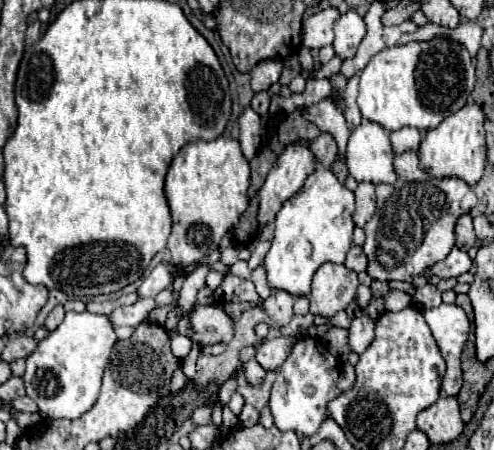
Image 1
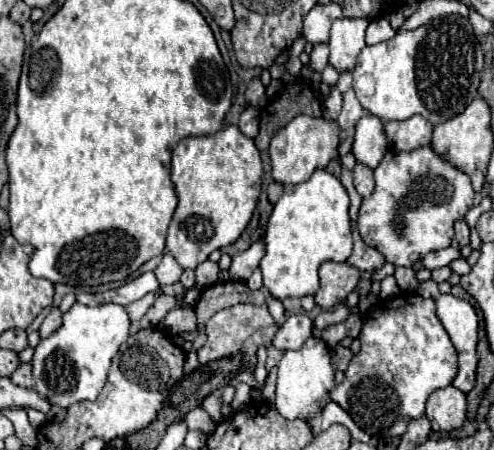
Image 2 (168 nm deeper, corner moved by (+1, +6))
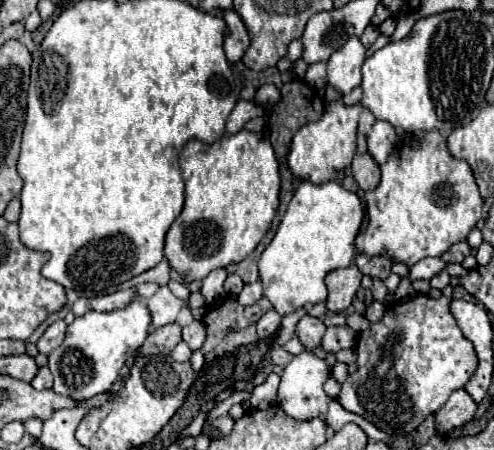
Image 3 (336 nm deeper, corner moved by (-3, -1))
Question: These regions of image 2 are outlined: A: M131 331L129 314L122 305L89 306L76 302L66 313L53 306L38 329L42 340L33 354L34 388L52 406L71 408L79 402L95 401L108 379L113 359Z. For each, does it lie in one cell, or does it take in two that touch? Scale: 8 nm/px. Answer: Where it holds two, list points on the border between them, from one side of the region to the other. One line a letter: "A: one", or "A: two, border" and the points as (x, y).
A: two, border (64, 313), (61, 316), (61, 324), (42, 340)

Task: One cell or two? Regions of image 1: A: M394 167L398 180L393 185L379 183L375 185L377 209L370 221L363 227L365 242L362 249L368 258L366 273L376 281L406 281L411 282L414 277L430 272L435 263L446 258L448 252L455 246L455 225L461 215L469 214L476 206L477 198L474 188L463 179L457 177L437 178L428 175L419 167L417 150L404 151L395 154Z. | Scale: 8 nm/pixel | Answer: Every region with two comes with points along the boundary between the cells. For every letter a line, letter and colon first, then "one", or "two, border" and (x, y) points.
A: one

